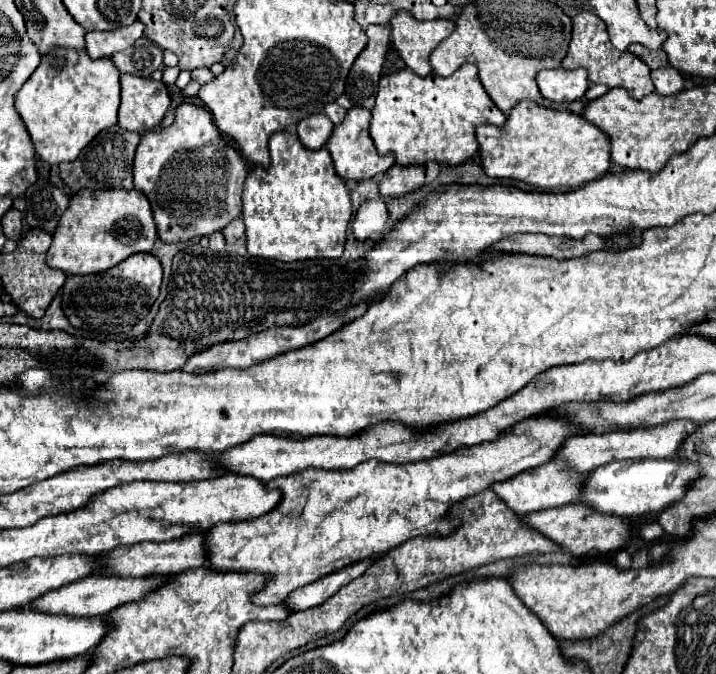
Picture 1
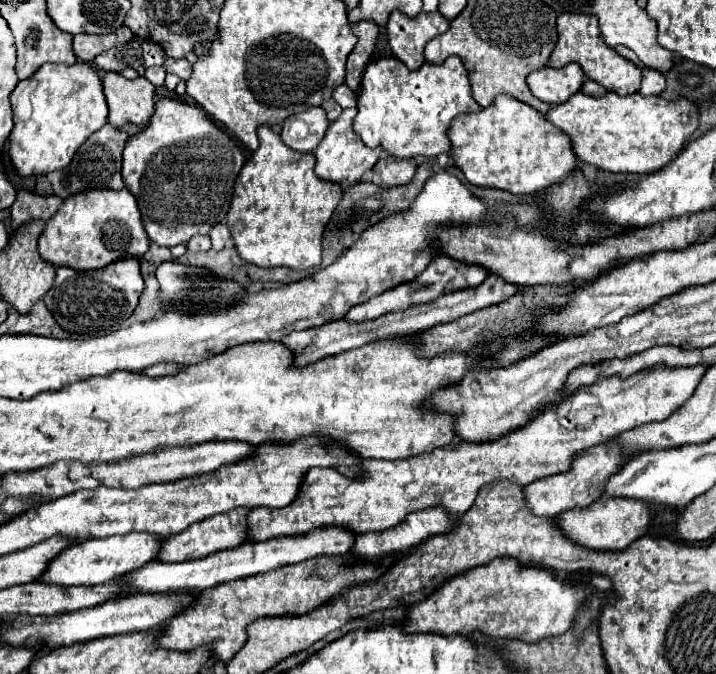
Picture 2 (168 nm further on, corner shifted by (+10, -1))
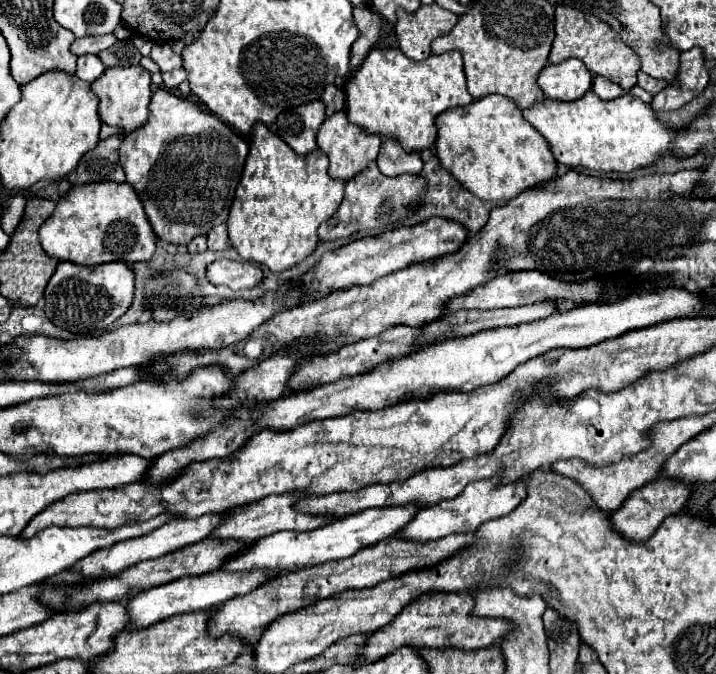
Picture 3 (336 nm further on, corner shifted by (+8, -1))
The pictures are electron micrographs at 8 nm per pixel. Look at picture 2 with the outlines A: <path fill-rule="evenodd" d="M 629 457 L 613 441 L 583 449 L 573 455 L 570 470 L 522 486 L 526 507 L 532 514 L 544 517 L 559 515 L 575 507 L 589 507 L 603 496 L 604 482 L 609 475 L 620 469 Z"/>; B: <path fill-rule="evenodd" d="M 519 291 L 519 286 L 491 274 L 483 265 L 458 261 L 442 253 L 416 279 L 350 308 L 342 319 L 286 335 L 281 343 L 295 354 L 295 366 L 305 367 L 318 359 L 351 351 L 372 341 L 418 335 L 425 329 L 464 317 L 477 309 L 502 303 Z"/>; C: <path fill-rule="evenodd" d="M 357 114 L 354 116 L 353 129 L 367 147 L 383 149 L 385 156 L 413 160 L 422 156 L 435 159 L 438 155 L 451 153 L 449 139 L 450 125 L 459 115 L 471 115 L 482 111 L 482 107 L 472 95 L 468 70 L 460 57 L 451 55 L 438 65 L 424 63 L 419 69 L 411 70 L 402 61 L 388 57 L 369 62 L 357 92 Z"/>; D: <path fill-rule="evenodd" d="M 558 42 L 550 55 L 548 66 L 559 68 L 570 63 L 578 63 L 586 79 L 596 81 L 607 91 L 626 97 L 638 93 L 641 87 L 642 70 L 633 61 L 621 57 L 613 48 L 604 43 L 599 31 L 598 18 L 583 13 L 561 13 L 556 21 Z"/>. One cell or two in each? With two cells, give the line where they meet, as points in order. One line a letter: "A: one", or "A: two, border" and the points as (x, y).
A: one
B: two, border (490, 273), (476, 286), (447, 292), (406, 310), (395, 310), (363, 321), (342, 318)
C: one
D: one

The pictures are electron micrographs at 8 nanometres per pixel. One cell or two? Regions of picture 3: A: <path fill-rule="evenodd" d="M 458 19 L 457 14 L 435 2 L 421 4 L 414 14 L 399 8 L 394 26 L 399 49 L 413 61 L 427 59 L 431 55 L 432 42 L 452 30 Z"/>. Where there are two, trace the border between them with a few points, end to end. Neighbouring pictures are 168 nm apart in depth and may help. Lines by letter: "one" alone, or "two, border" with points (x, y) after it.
A: one

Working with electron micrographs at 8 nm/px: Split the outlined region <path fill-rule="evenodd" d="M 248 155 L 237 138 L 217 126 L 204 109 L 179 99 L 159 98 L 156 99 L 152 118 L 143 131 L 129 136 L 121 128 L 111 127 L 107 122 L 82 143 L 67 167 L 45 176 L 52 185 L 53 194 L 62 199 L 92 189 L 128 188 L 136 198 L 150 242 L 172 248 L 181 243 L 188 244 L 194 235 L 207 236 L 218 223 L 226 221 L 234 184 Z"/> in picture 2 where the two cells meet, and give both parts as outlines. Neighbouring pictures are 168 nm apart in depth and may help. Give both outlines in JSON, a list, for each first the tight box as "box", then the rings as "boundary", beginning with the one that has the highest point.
[{"box":[121,99,248,248],"boundary":[[[156,99],[155,110],[152,118],[150,118],[150,122],[148,122],[148,125],[145,126],[143,131],[139,131],[139,133],[129,136],[123,150],[123,163],[121,167],[121,175],[125,188],[128,188],[130,192],[132,192],[132,195],[134,195],[134,198],[136,198],[136,202],[138,203],[138,208],[142,216],[142,223],[145,227],[146,234],[149,236],[150,242],[166,248],[172,248],[174,245],[177,246],[181,243],[188,244],[189,240],[193,238],[194,235],[207,236],[209,231],[213,230],[218,223],[225,222],[228,210],[230,210],[230,202],[232,202],[236,178],[246,163],[248,155],[248,151],[245,150],[244,146],[238,142],[237,138],[230,136],[230,134],[225,132],[221,126],[217,126],[215,121],[212,121],[212,118],[207,115],[204,109],[197,105],[183,103],[179,99]]]},{"box":[45,122,129,199],"boundary":[[[110,122],[104,124],[102,129],[92,133],[82,143],[67,167],[45,174],[46,179],[52,185],[53,194],[62,199],[67,199],[70,195],[92,189],[122,190],[122,188],[125,188],[121,167],[123,163],[123,150],[128,139],[129,135],[121,130],[121,128],[111,127]]]}]

